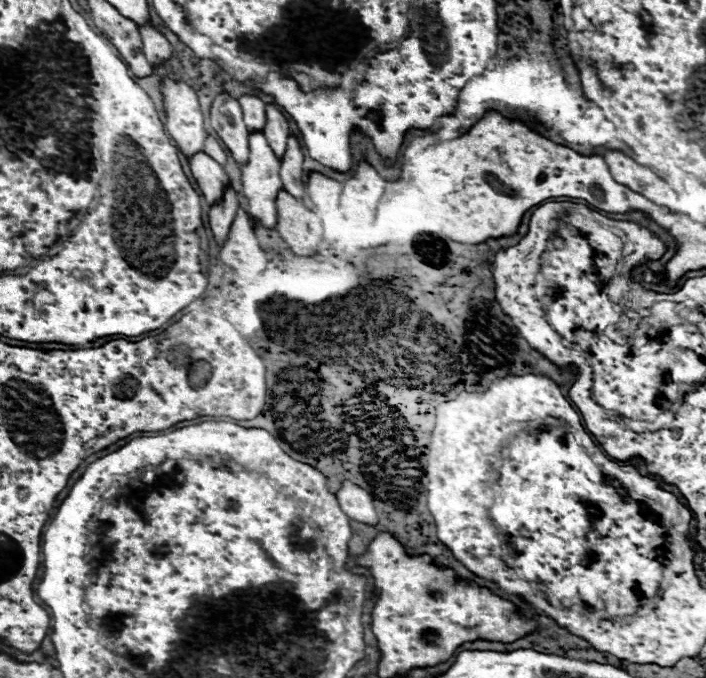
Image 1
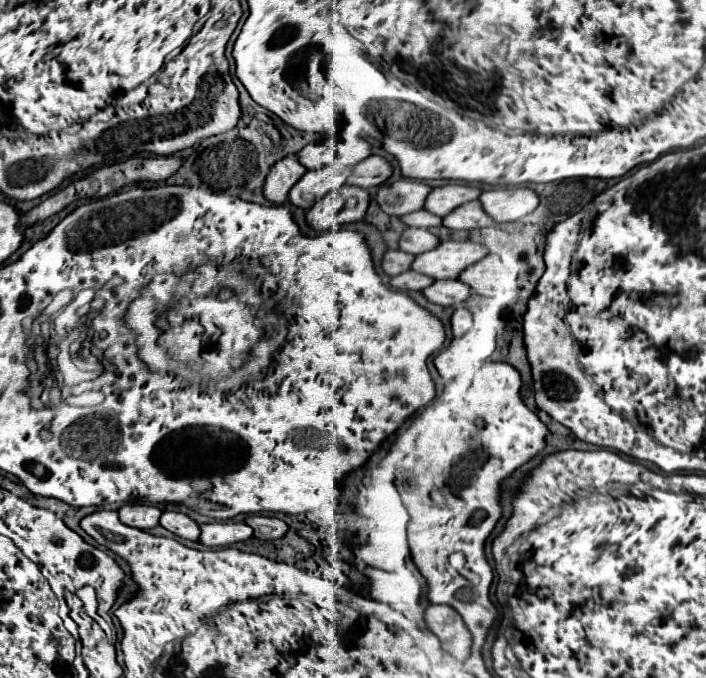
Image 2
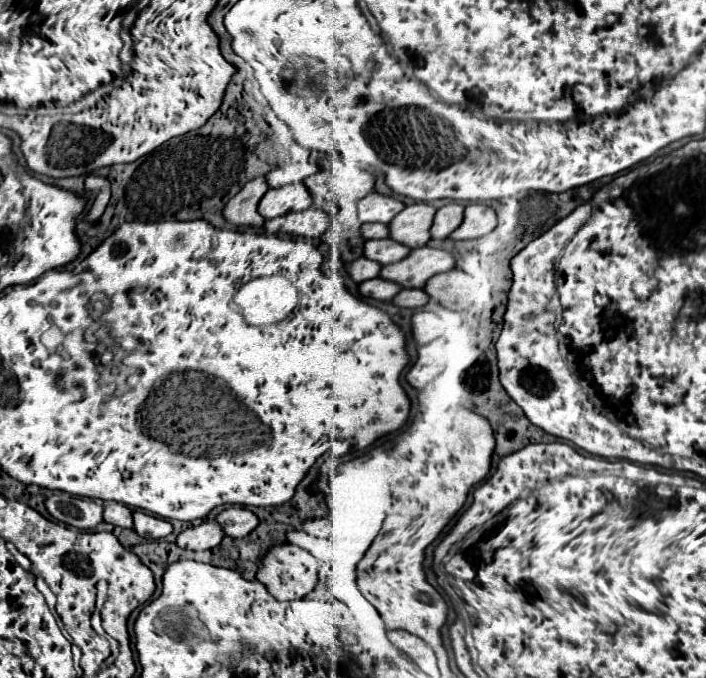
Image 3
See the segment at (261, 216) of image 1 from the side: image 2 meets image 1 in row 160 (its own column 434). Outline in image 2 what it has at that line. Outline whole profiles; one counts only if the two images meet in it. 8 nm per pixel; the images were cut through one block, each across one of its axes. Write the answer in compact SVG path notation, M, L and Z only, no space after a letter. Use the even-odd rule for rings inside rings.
M446 240L440 242L436 248L418 254L412 262L412 270L426 274L434 280L446 280L456 278L462 270L476 264L488 254L488 250L482 244L476 242L456 242Z

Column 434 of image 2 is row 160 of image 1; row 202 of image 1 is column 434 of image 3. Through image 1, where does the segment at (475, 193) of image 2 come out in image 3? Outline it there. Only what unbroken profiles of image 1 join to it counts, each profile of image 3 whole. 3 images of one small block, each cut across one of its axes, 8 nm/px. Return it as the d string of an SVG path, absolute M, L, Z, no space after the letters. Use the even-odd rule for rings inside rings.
M416 202L416 204L406 206L388 224L390 238L412 248L412 250L428 244L434 214L436 214L436 208L430 204L424 204L424 202Z

